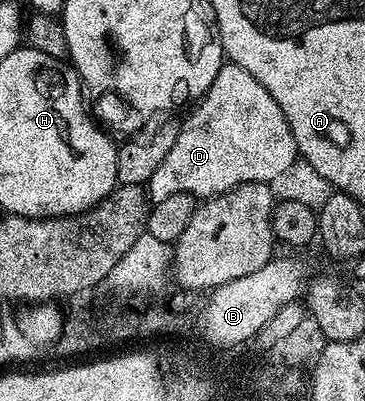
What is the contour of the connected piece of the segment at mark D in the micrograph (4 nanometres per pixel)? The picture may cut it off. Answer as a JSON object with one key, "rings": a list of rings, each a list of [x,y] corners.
{"rings":[[[223,61],[220,72],[216,72],[216,80],[208,88],[202,98],[197,99],[194,111],[178,127],[175,143],[161,161],[160,166],[152,172],[148,183],[151,203],[164,200],[176,193],[191,194],[197,200],[215,198],[218,194],[228,192],[240,184],[249,182],[277,183],[281,174],[286,174],[299,161],[296,140],[292,136],[292,128],[288,128],[288,120],[284,112],[280,112],[280,104],[272,100],[268,88],[252,76],[252,72],[244,72],[235,62]]]}

